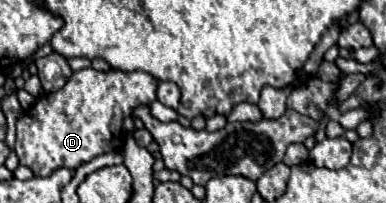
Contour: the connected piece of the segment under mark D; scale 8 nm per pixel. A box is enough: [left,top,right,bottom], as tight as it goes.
[16,70,158,176]

